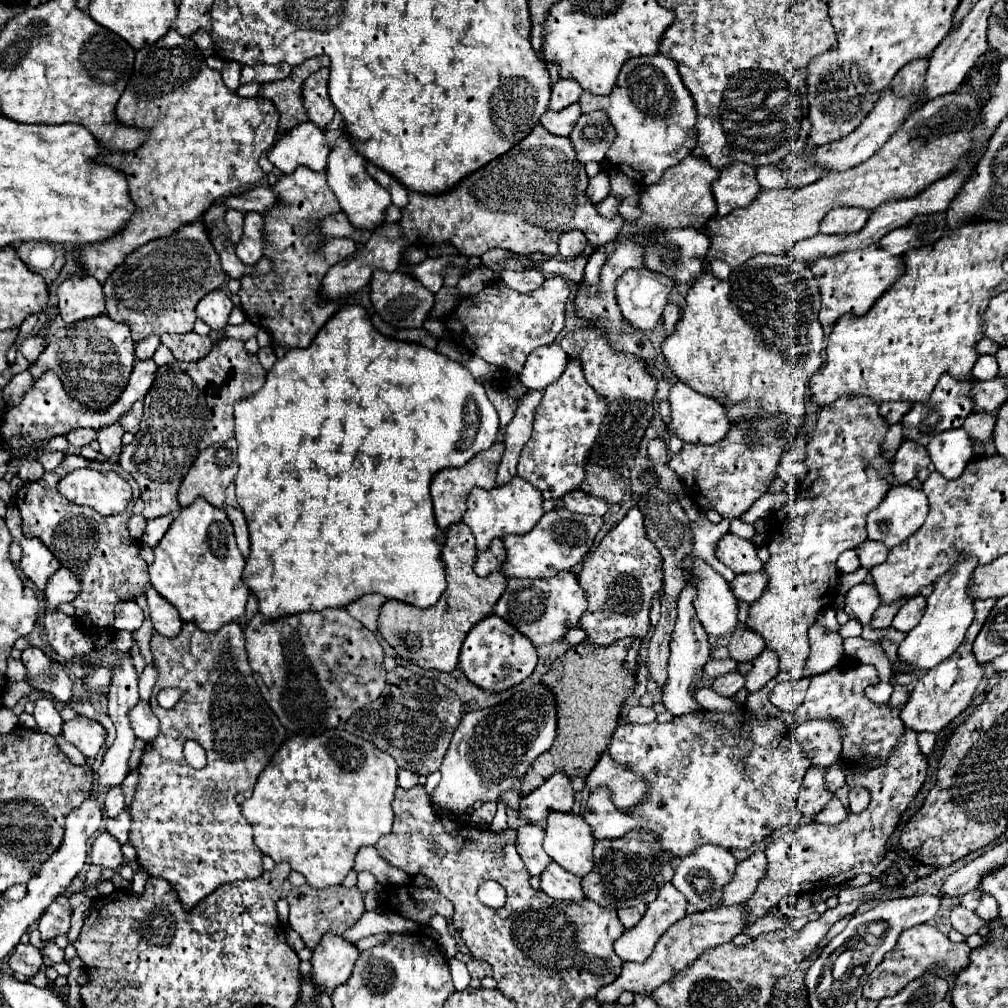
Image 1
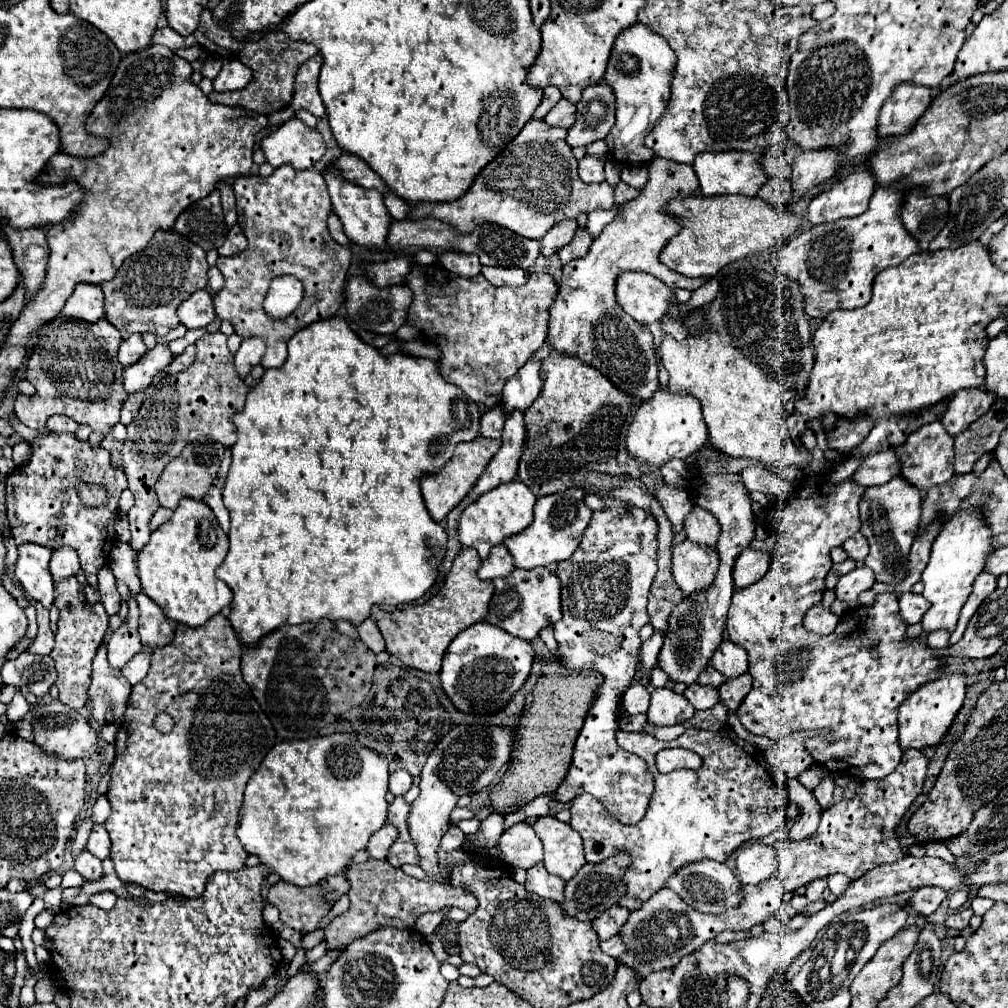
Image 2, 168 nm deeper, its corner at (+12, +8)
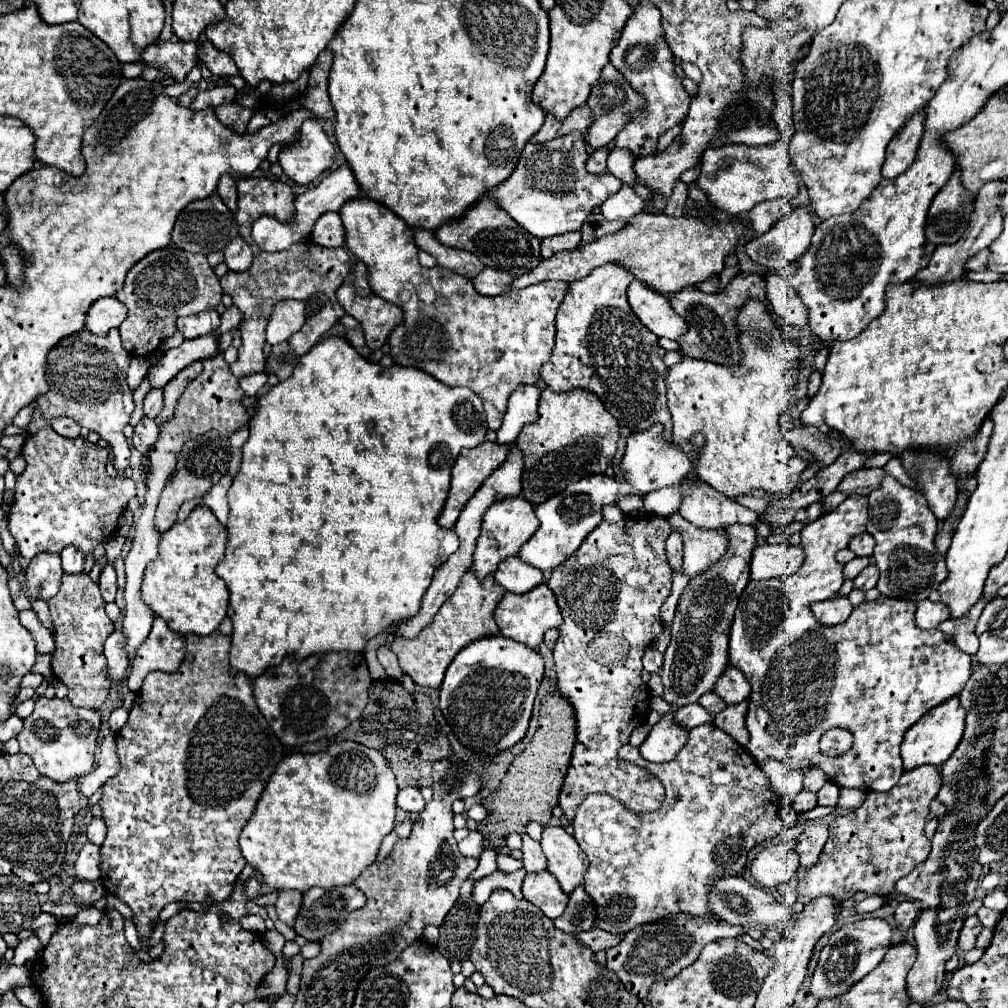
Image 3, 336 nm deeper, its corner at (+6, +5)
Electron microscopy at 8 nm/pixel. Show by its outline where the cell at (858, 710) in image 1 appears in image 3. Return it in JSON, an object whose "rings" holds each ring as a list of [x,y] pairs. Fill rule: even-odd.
{"rings":[[[849,495],[837,509],[803,527],[801,547],[805,551],[805,561],[797,573],[773,578],[771,584],[767,580],[749,581],[735,611],[729,635],[729,663],[745,673],[753,689],[749,695],[751,705],[747,713],[747,729],[751,733],[747,751],[753,755],[753,759],[761,761],[765,757],[775,757],[787,767],[797,769],[819,765],[827,777],[841,787],[885,793],[897,785],[903,773],[903,761],[899,755],[903,733],[929,709],[961,693],[971,675],[971,657],[949,643],[947,635],[943,635],[939,629],[919,629],[913,617],[915,603],[905,599],[881,595],[874,601],[864,600],[853,609],[845,623],[833,629],[821,627],[815,621],[811,605],[823,597],[829,597],[827,593],[833,591],[833,567],[841,567],[835,553],[845,549],[851,537],[863,533],[865,525],[867,497]],[[833,727],[849,729],[855,735],[855,743],[845,757],[825,757],[819,751],[821,735]]]}

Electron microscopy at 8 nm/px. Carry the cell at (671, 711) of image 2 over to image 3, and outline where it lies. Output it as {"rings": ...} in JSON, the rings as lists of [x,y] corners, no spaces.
{"rings":[[[675,711],[663,713],[661,719],[653,725],[643,745],[639,747],[639,751],[647,761],[665,763],[671,761],[677,755],[677,751],[687,743],[687,735],[689,729],[675,721]]]}

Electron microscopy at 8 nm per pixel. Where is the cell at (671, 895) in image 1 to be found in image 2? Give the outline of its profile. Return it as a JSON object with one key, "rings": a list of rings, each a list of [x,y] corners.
{"rings":[[[613,936],[613,938],[605,940],[605,942],[601,942],[599,946],[601,946],[601,950],[603,950],[605,954],[609,954],[609,956],[613,956],[613,958],[619,958],[619,956],[625,952],[625,944],[619,940],[619,936]]]}

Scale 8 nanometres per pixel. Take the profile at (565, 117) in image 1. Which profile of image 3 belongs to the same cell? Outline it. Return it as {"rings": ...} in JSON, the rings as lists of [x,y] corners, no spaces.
{"rings":[[[587,105],[575,109],[561,125],[559,129],[559,135],[567,135],[567,133],[573,133],[573,131],[579,131],[579,133],[585,133],[587,127],[589,127],[589,121],[591,121],[591,111]]]}

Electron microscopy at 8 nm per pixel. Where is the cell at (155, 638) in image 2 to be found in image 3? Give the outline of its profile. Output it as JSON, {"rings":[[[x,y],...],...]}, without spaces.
{"rings":[[[155,617],[153,629],[145,643],[137,651],[137,659],[131,665],[127,685],[131,691],[139,691],[149,671],[177,671],[185,657],[185,637],[171,631],[161,617]]]}

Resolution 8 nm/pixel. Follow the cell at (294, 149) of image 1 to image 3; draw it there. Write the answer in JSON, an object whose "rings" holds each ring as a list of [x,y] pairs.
{"rings":[[[317,119],[303,121],[301,137],[279,151],[279,165],[285,175],[299,185],[309,185],[333,165],[335,147],[327,139]]]}

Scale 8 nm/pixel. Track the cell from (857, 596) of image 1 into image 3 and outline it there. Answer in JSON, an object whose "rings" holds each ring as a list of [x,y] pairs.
{"rings":[[[869,565],[869,567],[865,567],[865,569],[853,579],[853,583],[855,583],[855,589],[867,591],[867,589],[871,589],[871,587],[877,585],[877,579],[879,579],[877,567],[875,567],[875,565]]]}

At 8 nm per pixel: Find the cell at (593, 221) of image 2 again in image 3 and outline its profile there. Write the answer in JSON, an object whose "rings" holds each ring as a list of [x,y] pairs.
{"rings":[[[623,185],[621,191],[617,191],[617,195],[609,197],[609,201],[601,205],[601,215],[609,221],[613,221],[613,219],[629,221],[631,217],[639,215],[643,211],[643,207],[645,207],[645,201],[635,195],[633,187]]]}

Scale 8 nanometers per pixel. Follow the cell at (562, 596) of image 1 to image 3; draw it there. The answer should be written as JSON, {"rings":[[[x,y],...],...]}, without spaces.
{"rings":[[[541,583],[523,595],[515,595],[515,593],[507,591],[495,609],[495,623],[499,625],[501,635],[521,641],[521,643],[529,645],[531,649],[537,649],[543,641],[545,631],[559,627],[563,623],[563,617],[557,607],[557,599],[553,595],[553,591],[547,587],[547,583]]]}

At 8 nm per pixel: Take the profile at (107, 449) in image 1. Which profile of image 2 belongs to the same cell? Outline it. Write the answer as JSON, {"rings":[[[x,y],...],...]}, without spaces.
{"rings":[[[55,318],[45,324],[25,370],[27,380],[37,392],[33,398],[15,400],[15,414],[19,422],[29,428],[43,430],[49,416],[65,414],[77,424],[87,424],[93,430],[107,434],[119,422],[123,400],[129,396],[123,388],[123,366],[117,360],[119,344],[119,330],[113,324],[107,324],[105,318],[93,326],[65,318]]]}

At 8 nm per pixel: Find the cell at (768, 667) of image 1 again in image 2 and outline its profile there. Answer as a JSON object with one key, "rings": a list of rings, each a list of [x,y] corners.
{"rings":[[[747,674],[731,678],[731,680],[723,682],[723,686],[719,688],[719,702],[729,712],[737,712],[737,708],[745,696],[747,696]]]}

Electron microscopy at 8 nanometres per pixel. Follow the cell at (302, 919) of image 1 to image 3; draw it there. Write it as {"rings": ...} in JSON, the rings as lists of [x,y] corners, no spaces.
{"rings":[[[281,891],[279,893],[279,899],[275,903],[279,921],[293,927],[297,915],[301,911],[301,897],[303,897],[303,893],[299,893],[299,891]]]}

